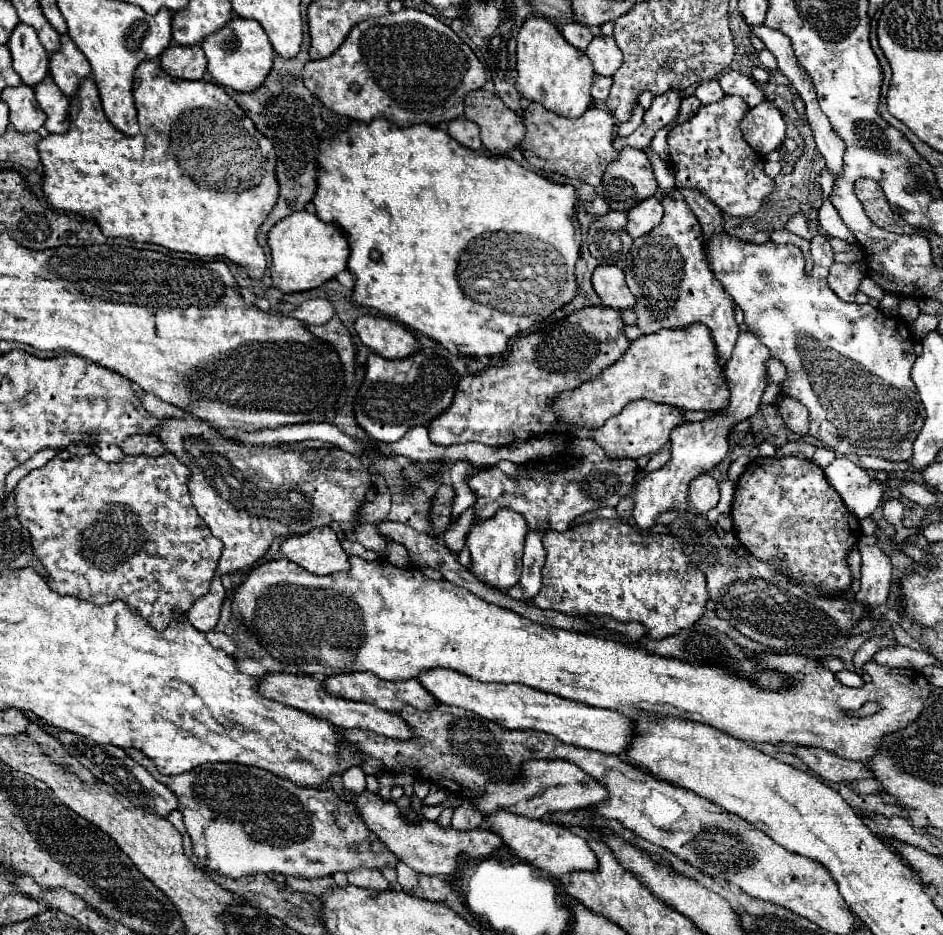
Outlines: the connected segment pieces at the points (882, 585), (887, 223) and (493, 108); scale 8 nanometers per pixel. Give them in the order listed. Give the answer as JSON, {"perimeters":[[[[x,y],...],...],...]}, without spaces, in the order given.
{"perimeters":[[[[858,545],[862,555],[862,589],[856,599],[868,607],[880,607],[886,603],[890,581],[892,581],[892,561],[876,545]]],[[[858,179],[854,185],[858,199],[862,201],[866,214],[873,223],[892,233],[910,233],[914,231],[898,213],[890,209],[890,203],[882,191],[882,187],[874,179]]],[[[476,89],[466,95],[464,115],[480,125],[484,147],[498,149],[500,153],[514,149],[526,133],[524,121],[496,93],[486,89]]]]}

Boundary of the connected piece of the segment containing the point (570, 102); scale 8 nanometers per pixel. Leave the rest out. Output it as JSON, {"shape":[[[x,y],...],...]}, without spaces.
{"shape":[[[528,17],[518,33],[518,49],[516,49],[516,91],[528,99],[542,103],[548,111],[578,119],[586,113],[592,103],[590,85],[592,85],[592,63],[590,59],[572,47],[562,33],[544,17]]]}

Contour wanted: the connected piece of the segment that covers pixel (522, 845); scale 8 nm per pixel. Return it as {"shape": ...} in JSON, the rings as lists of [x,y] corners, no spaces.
{"shape":[[[496,811],[486,815],[486,823],[490,825],[490,831],[500,835],[504,845],[512,849],[512,853],[516,857],[520,857],[522,861],[558,877],[558,875],[566,875],[572,871],[588,871],[588,869],[596,869],[596,855],[594,851],[588,847],[588,843],[572,833],[568,827],[558,825],[558,823],[544,823],[540,819],[528,819],[516,813],[508,813],[508,811]]]}

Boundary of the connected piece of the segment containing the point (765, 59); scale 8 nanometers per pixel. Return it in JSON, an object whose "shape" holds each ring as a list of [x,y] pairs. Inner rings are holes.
{"shape":[[[760,49],[760,51],[756,51],[756,57],[760,59],[760,63],[762,63],[766,69],[770,69],[770,71],[776,71],[776,69],[778,69],[776,59],[774,59],[774,55],[772,55],[768,49]]]}

